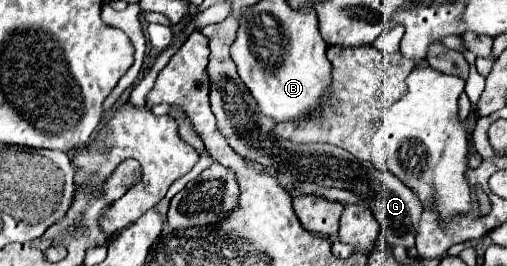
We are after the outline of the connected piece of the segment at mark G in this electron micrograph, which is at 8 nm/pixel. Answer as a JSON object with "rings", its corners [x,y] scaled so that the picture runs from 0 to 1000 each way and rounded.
{"rings":[[[452,60],[432,90],[404,98],[396,120],[412,143],[412,248],[408,286],[416,308],[412,331],[412,376],[416,414],[428,444],[428,489],[440,504],[440,519],[452,534],[452,549],[479,594],[507,602],[527,632],[542,632],[550,647],[570,647],[594,684],[621,684],[625,699],[653,699],[653,707],[677,707],[712,744],[712,759],[724,759],[732,774],[732,797],[740,805],[751,880],[748,880],[748,925],[799,925],[811,932],[819,917],[819,865],[826,857],[834,774],[826,767],[826,744],[787,677],[763,677],[755,647],[740,639],[728,609],[716,609],[692,579],[684,579],[677,556],[653,549],[653,541],[574,541],[574,534],[546,534],[531,496],[538,481],[535,451],[523,436],[511,436],[507,391],[491,346],[491,331],[479,316],[479,301],[467,278],[467,248],[456,226],[452,180],[464,158],[471,83],[467,68]]]}

